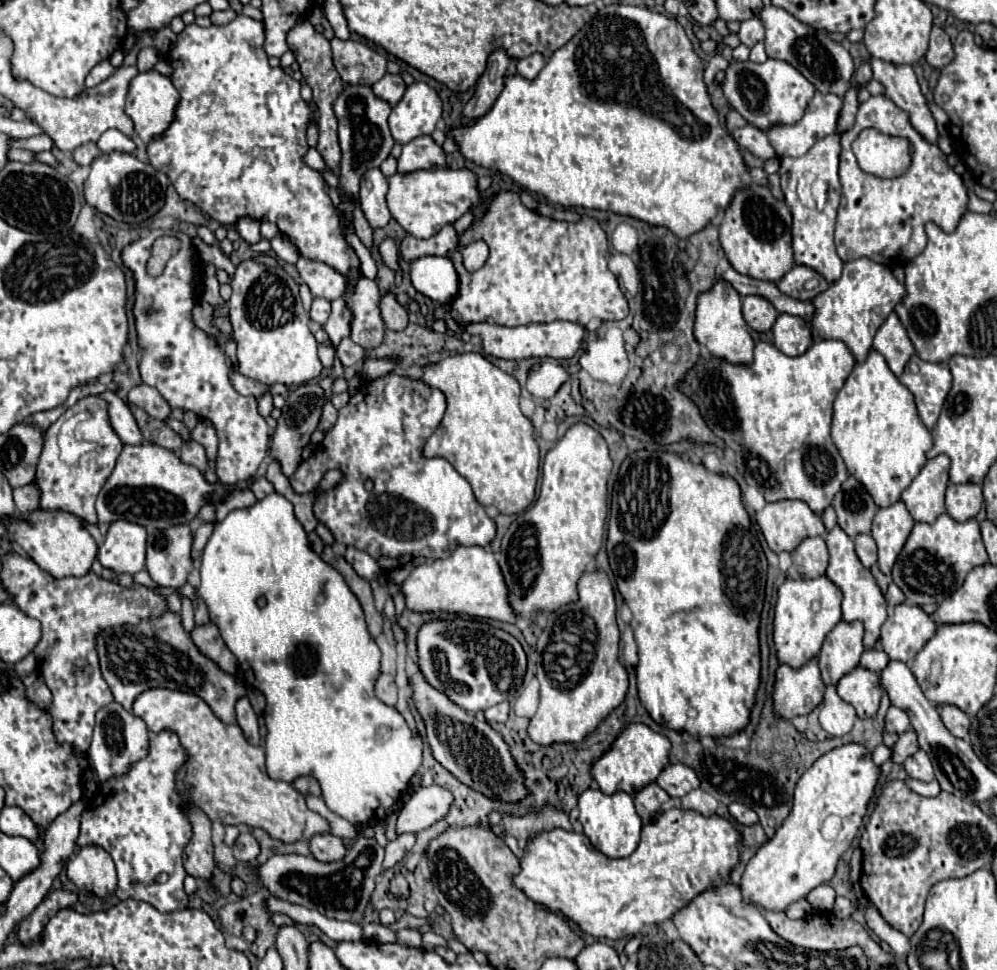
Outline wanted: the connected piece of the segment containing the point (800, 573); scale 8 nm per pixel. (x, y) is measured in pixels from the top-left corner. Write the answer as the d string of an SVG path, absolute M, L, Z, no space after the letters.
M821 537L805 539L793 553L793 565L787 571L789 579L815 579L827 569L827 547Z

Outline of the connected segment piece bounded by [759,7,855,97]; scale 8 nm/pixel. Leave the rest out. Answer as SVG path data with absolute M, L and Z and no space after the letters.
M765 7L759 15L759 19L765 25L765 49L767 57L781 59L793 65L807 81L813 83L813 87L819 93L833 93L839 97L845 97L845 93L853 87L853 59L849 51L835 43L825 31L817 31L801 21L797 21L793 15L789 15L785 9L779 7Z

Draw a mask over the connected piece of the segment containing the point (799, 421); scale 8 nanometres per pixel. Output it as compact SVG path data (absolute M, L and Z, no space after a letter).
M823 339L815 341L803 355L789 357L769 343L755 345L755 359L751 365L731 365L723 359L701 355L697 365L687 373L681 391L697 405L711 431L737 453L737 469L749 485L755 485L765 501L775 503L783 499L805 501L813 513L821 515L835 499L843 481L849 477L847 467L831 441L833 401L855 367L855 357L843 341Z

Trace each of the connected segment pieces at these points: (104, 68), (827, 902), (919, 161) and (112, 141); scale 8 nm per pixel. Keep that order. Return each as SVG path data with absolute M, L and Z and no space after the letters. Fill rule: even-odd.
M109 61L97 63L97 65L89 71L89 75L87 75L87 79L85 79L85 87L95 87L95 85L99 85L99 83L105 81L111 73L115 73L115 67L113 67Z
M819 885L807 895L807 901L817 911L829 911L833 907L833 901L835 901L835 891L829 885Z
M887 95L869 97L857 111L857 123L853 131L841 135L841 205L837 215L835 245L843 261L855 261L869 257L875 263L891 269L905 267L913 257L925 249L925 223L937 223L945 233L953 233L959 219L967 211L967 189L963 179L949 167L945 153L927 143L909 123L909 115L901 111ZM863 129L877 129L889 137L903 137L911 143L911 163L907 171L893 179L883 179L863 171L851 149L851 143Z
M109 129L109 131L105 131L105 133L101 135L101 139L99 139L99 149L101 149L103 153L119 151L119 153L129 153L129 155L133 155L137 147L135 147L135 143L133 143L131 137L119 133L117 129Z

